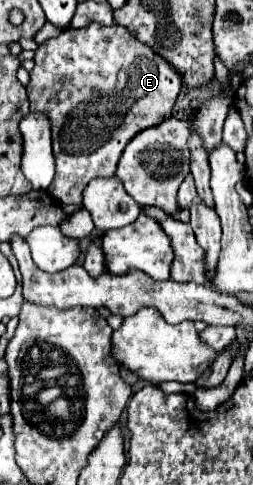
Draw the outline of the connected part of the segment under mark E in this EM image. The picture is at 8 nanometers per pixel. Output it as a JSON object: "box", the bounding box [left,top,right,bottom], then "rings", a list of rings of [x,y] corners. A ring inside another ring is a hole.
{"box":[27,22,183,204],"rings":[[[91,22],[85,28],[65,28],[59,36],[43,42],[35,52],[35,68],[31,70],[27,96],[31,110],[47,110],[47,116],[51,118],[55,156],[55,178],[49,186],[51,196],[67,204],[81,202],[81,194],[89,180],[113,176],[125,146],[135,134],[171,118],[181,86],[183,80],[179,72],[119,24],[103,26]]]}

